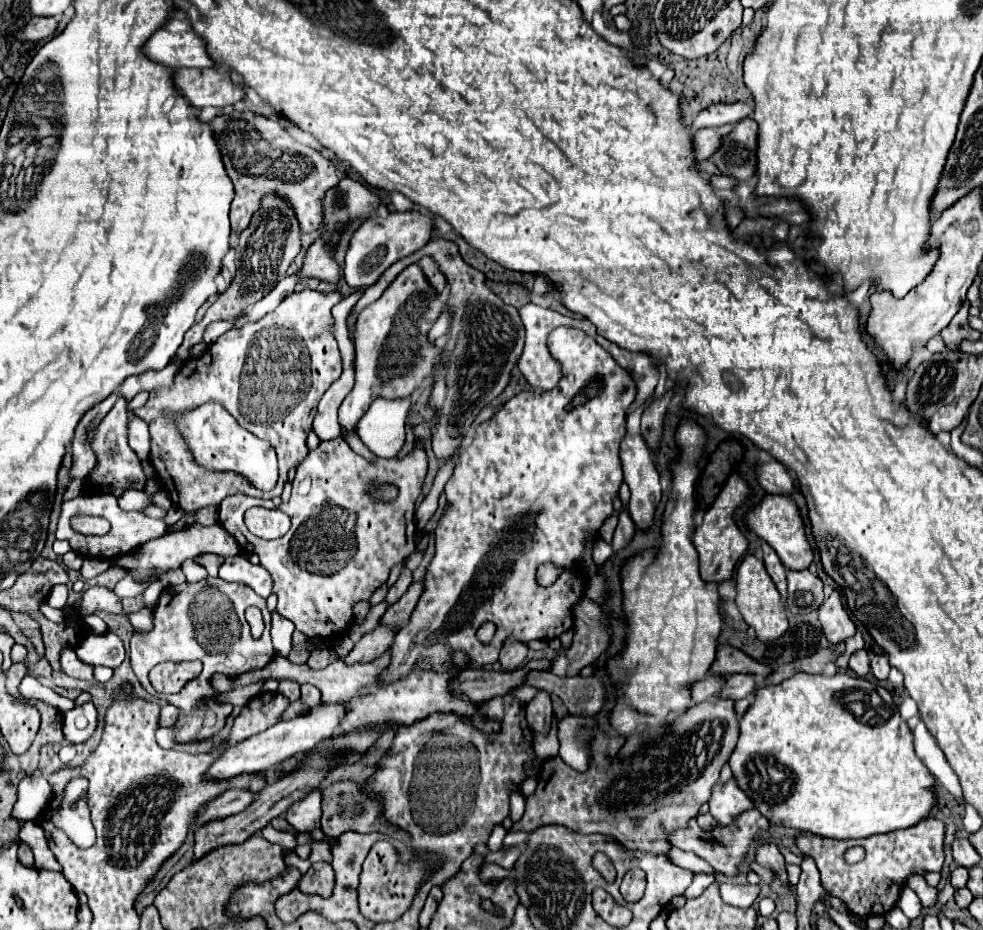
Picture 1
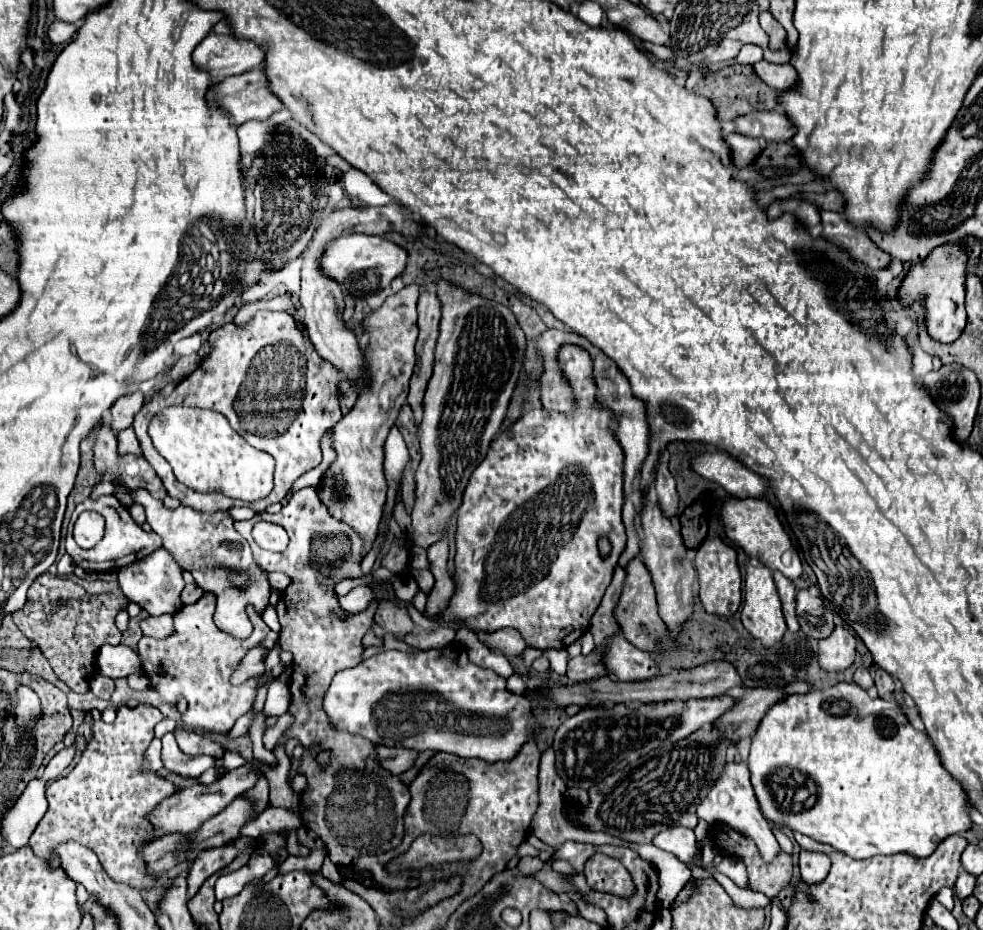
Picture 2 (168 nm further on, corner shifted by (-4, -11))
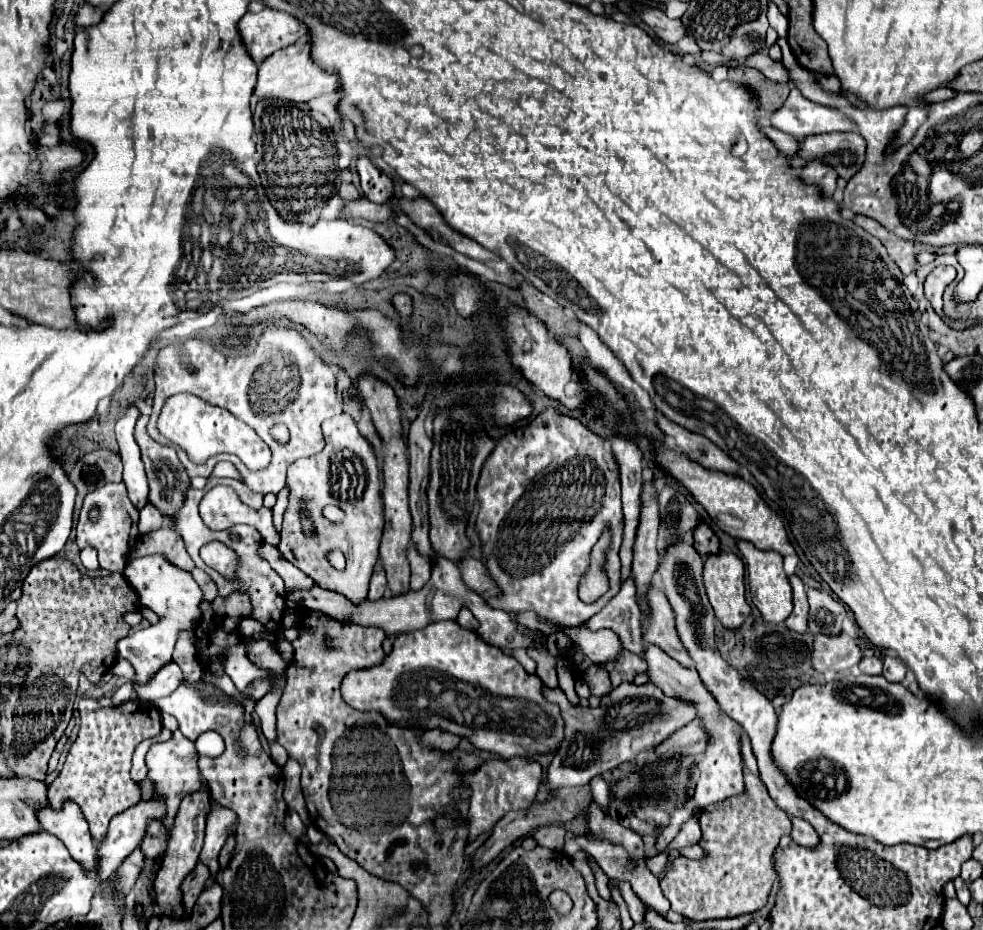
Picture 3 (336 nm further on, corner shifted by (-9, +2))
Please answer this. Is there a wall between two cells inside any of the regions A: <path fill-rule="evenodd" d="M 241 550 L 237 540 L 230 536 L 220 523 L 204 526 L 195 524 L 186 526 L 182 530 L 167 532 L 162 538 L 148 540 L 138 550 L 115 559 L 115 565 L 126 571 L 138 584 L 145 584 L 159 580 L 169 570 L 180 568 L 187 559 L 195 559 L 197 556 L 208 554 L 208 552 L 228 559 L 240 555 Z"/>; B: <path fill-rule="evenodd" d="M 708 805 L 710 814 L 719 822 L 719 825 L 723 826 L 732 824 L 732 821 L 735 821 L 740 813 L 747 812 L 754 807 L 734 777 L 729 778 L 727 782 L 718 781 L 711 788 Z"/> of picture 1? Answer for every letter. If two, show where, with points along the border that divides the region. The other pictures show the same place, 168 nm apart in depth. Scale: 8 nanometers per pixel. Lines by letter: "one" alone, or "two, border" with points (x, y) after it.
A: one
B: one

